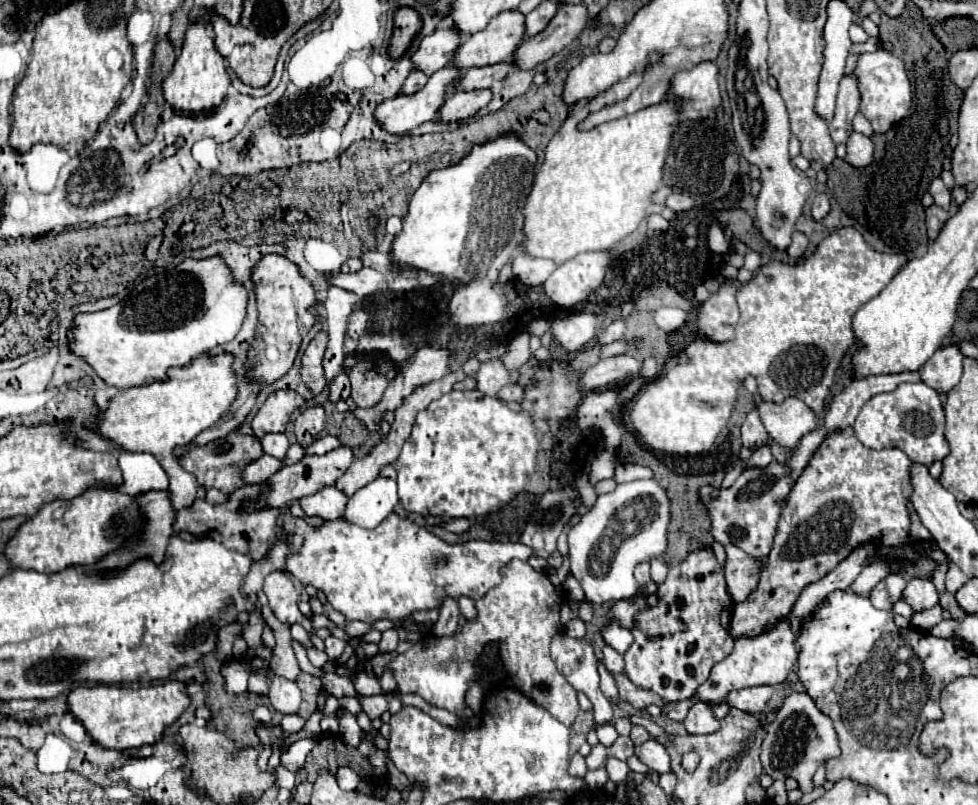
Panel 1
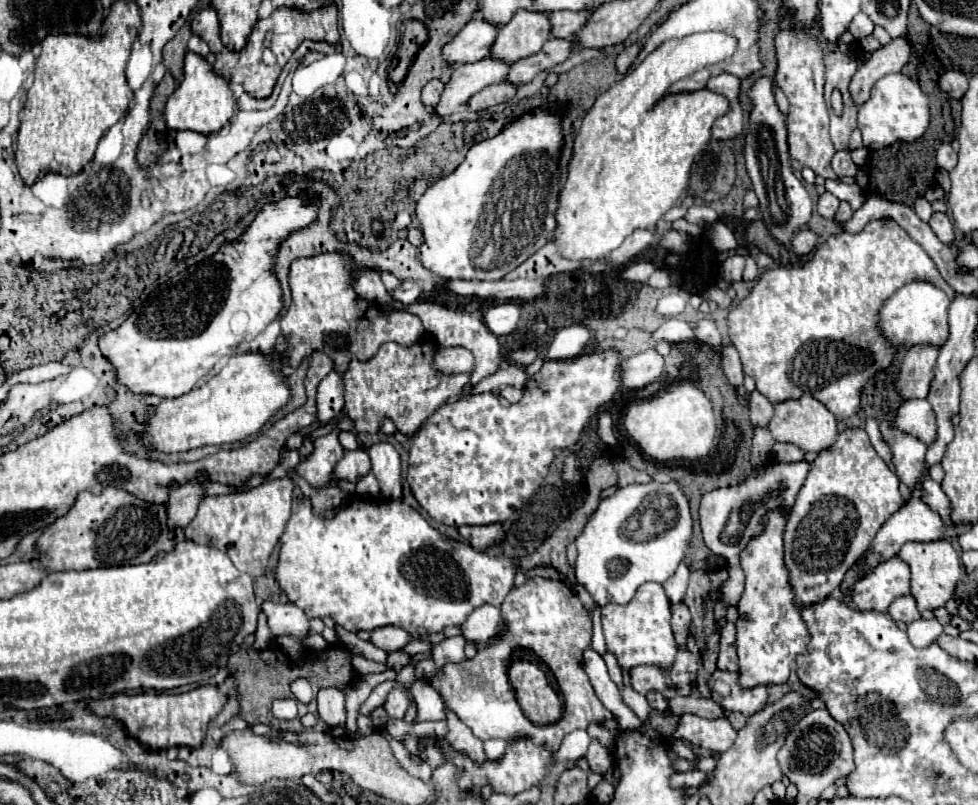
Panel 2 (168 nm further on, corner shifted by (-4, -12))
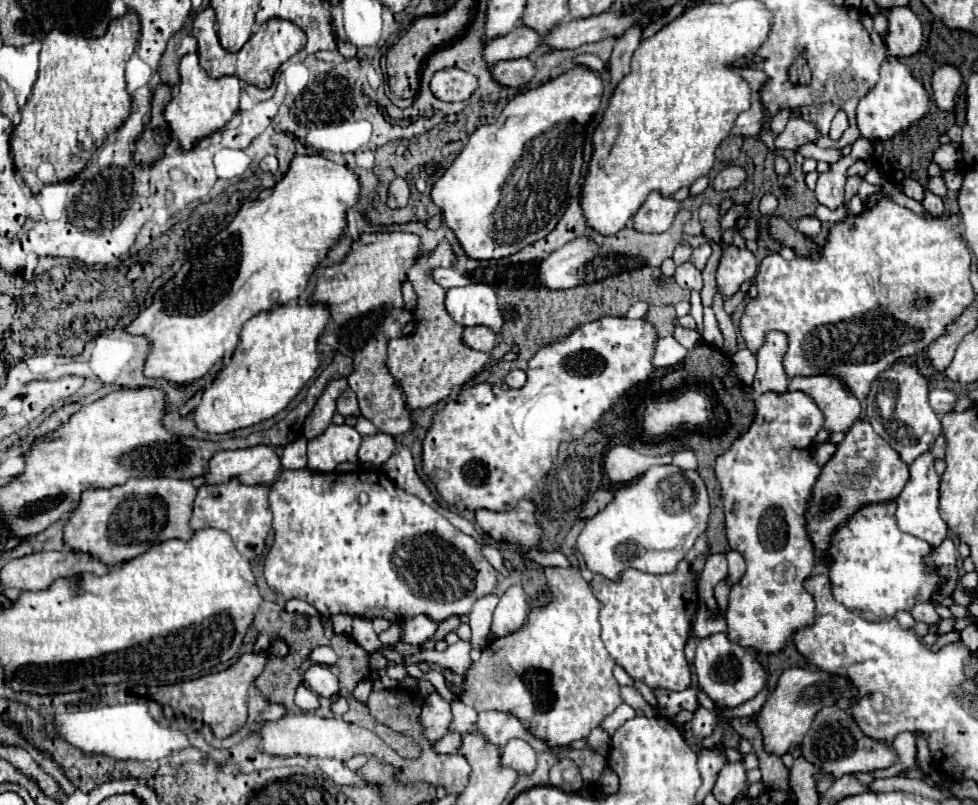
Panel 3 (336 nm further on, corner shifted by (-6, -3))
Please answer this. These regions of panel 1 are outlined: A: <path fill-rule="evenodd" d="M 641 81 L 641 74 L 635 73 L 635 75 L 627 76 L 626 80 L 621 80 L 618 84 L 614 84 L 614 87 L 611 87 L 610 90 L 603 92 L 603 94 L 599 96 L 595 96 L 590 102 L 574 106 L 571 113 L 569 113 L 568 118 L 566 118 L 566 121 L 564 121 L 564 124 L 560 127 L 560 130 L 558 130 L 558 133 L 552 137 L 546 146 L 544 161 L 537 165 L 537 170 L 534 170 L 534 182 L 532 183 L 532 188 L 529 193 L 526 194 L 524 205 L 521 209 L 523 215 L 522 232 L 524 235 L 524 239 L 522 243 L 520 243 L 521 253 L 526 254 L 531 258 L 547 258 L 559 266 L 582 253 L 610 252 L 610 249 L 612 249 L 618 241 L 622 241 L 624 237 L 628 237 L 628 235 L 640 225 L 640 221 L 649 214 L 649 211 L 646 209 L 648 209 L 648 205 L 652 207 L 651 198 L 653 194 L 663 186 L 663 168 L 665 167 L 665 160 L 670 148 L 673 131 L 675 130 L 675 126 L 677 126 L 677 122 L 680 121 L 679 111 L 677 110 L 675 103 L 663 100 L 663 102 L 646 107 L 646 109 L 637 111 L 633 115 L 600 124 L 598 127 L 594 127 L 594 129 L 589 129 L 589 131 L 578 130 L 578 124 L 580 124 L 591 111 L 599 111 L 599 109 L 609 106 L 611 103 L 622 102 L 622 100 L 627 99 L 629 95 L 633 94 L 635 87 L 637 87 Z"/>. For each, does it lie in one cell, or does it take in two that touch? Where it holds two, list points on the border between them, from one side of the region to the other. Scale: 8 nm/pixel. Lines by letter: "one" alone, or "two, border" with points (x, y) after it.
A: one

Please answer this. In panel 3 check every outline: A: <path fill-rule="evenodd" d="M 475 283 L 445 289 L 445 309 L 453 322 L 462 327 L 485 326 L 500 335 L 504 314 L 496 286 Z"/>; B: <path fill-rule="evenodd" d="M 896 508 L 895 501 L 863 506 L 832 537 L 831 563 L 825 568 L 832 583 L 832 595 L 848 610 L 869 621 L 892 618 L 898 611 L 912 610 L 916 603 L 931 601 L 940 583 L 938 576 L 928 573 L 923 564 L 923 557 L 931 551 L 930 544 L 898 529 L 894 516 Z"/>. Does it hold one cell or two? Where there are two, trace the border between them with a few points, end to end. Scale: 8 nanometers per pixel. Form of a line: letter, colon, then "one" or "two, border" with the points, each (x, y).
A: one
B: one

